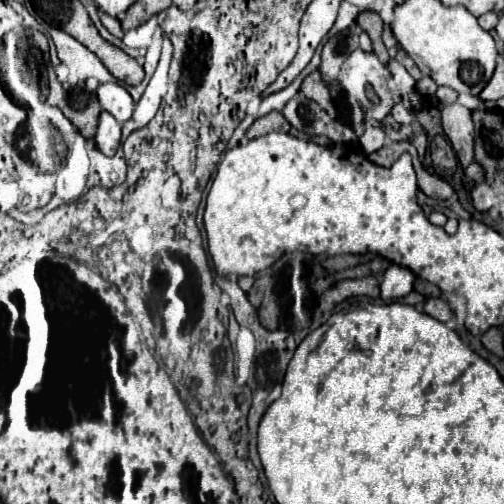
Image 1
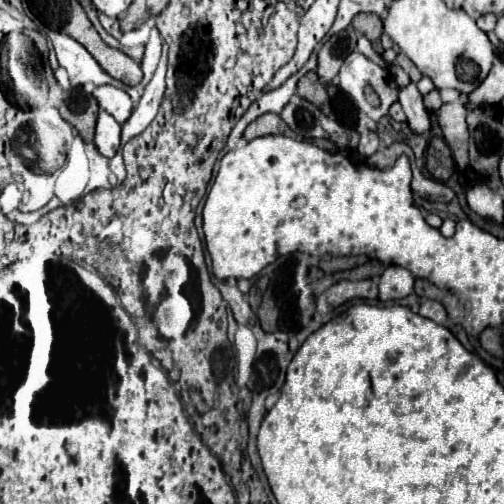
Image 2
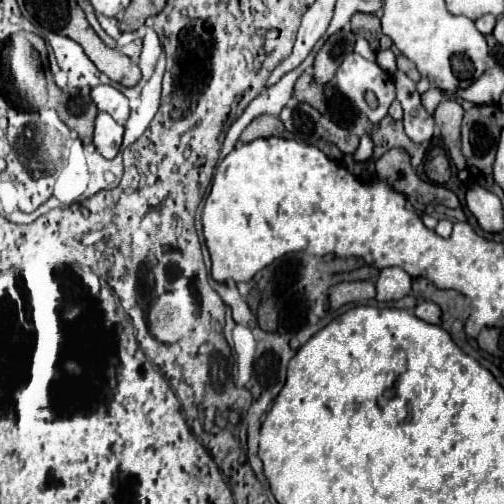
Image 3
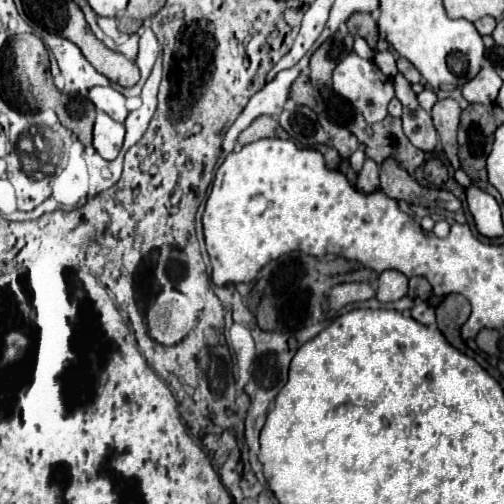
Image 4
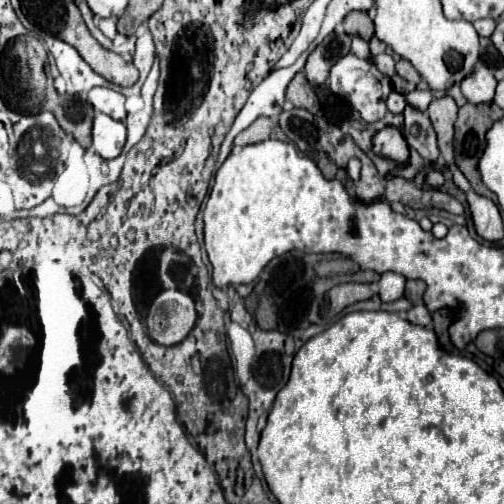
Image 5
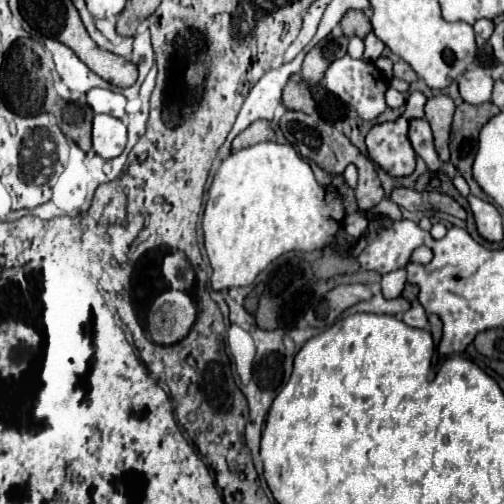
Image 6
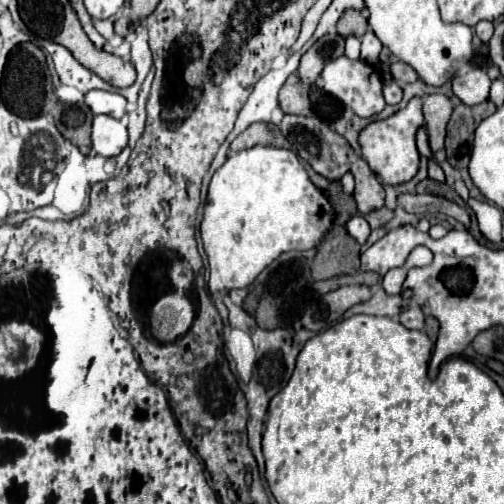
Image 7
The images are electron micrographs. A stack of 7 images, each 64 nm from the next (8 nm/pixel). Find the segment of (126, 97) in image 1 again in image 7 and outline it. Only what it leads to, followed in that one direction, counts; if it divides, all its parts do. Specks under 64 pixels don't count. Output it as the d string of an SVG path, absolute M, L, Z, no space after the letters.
M92 90L86 94L86 104L94 114L108 114L112 118L122 118L126 112L126 98L118 92Z

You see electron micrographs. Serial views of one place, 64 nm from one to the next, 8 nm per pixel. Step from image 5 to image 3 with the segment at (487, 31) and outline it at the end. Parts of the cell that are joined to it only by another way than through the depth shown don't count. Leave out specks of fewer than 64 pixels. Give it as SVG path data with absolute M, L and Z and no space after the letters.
M486 14L486 16L482 16L482 18L476 20L476 28L478 28L482 34L492 34L494 24L496 24L496 18L494 18L492 14Z

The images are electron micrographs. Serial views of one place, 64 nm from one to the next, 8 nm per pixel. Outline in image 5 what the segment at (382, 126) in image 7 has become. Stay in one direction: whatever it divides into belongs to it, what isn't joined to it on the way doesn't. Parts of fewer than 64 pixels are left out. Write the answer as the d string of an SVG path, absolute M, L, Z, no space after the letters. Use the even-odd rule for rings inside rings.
M414 90L412 94L406 94L406 100L412 108L416 108L420 112L426 112L428 104L432 102L432 94L428 90ZM386 126L386 128L382 128L380 132L374 134L374 138L372 138L372 150L380 158L396 162L400 168L408 166L408 160L410 160L408 142L404 140L402 132L398 128L394 128L394 126Z

